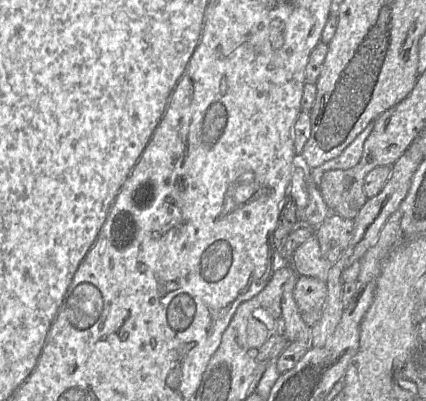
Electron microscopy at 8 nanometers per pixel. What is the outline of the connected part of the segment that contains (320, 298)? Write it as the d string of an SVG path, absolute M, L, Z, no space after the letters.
M301 275L294 288L294 299L303 321L313 327L321 318L327 299L327 283Z

